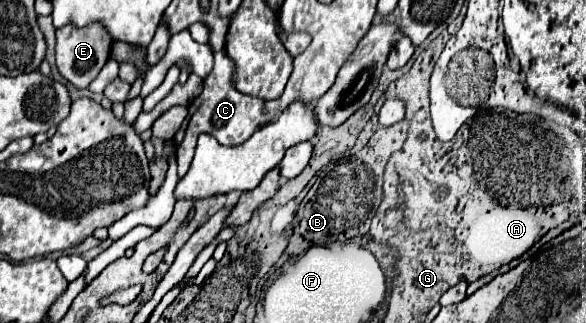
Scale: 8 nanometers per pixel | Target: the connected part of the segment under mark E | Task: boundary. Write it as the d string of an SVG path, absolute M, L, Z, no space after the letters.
M89 23L89 27L73 27L65 25L57 29L57 47L55 47L55 59L59 73L73 83L75 87L89 87L89 83L99 75L103 65L107 63L113 47L113 37L101 23Z

